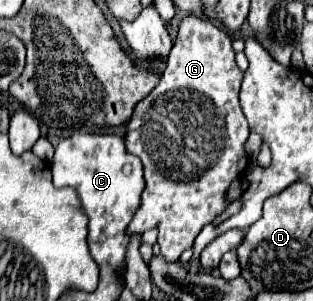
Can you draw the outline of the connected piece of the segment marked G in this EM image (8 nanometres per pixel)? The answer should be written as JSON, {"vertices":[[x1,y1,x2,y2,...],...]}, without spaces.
{"vertices":[[187,16,179,26,177,40,174,40,167,58,167,68,159,84,145,100,141,100,141,104,135,106,133,116,127,122,127,150,139,156,145,168,145,190,141,196,141,206,129,222,127,234,139,234,143,230,157,228,157,242,165,260,177,262,179,256,193,246,195,234,199,234,205,224,211,224,215,216,227,208,225,190,229,184,249,168,249,156,245,152,249,126,243,110,239,108,241,80,243,72,235,64,235,52,231,48,229,34,207,18]]}

